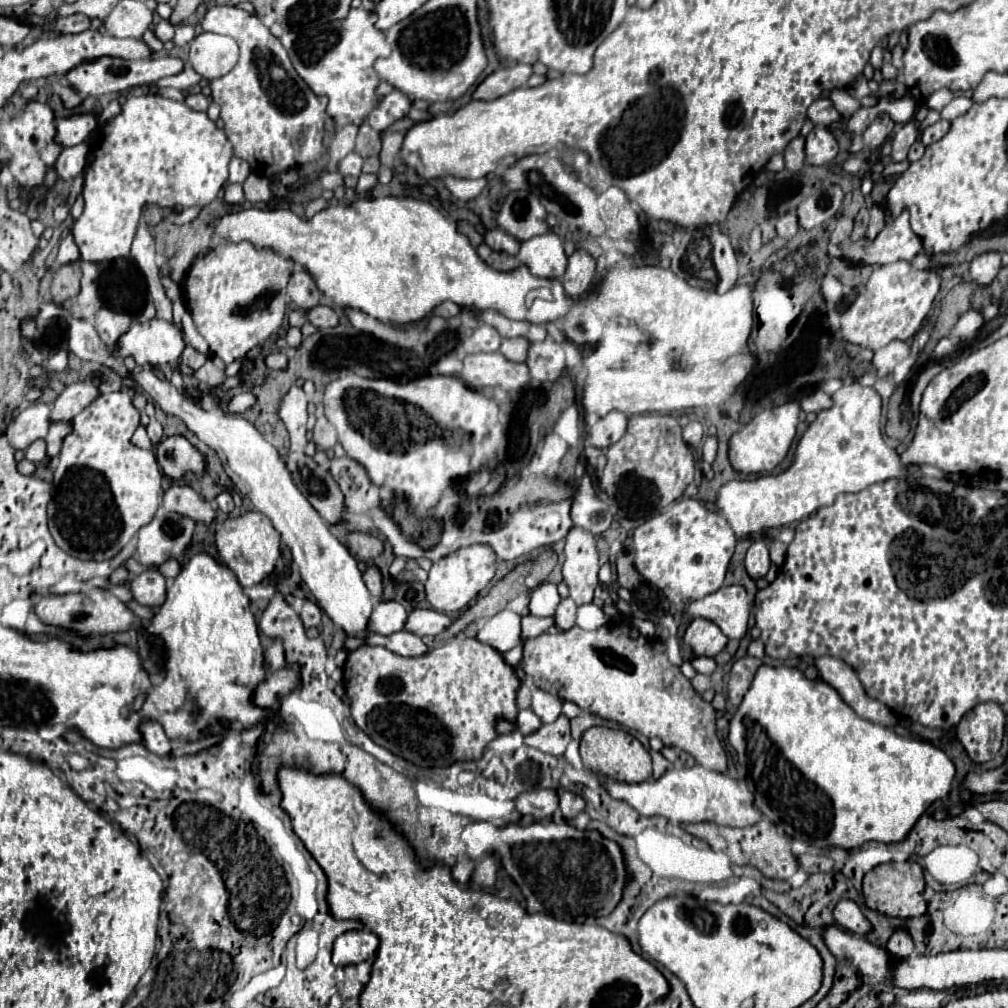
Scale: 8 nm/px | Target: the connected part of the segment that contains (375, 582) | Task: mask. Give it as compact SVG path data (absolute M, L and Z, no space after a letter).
M370 565L366 571L364 571L364 583L370 591L372 597L380 597L382 595L382 573L378 567Z

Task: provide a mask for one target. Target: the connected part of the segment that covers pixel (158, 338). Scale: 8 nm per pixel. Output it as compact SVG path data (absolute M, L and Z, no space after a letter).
M150 319L146 323L134 323L134 327L118 339L116 351L122 357L134 355L136 365L162 367L176 363L186 347L182 329L172 321Z

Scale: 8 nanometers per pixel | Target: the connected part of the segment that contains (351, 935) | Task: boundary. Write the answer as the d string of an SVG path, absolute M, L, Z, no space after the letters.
M366 929L342 933L332 947L332 963L336 967L356 965L370 959L378 949L378 937Z

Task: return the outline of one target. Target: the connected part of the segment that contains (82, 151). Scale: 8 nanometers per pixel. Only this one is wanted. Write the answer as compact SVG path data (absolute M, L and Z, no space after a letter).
M80 143L80 145L74 145L74 147L62 147L56 163L54 163L54 169L56 173L66 179L66 181L72 181L76 175L80 175L86 167L86 159L88 159L88 145L86 143Z

